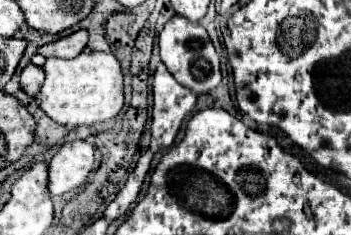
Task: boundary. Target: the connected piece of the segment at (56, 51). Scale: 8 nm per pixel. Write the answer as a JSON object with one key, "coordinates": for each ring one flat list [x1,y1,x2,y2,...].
{"coordinates":[[78,30,78,32,72,32,72,34,64,36,64,38,56,40,56,42,40,46,38,54,42,54,44,58,50,58,50,56,74,58,86,48,86,42,88,42,88,32,86,30]]}

